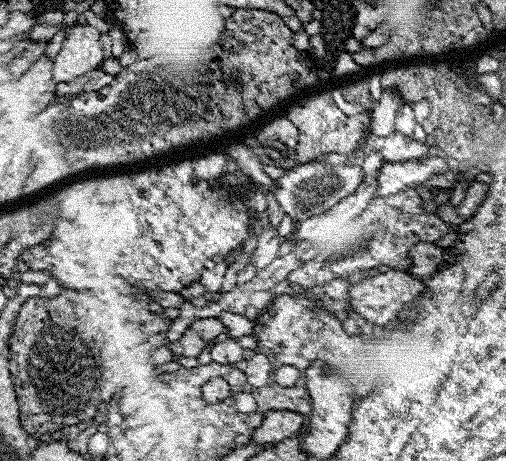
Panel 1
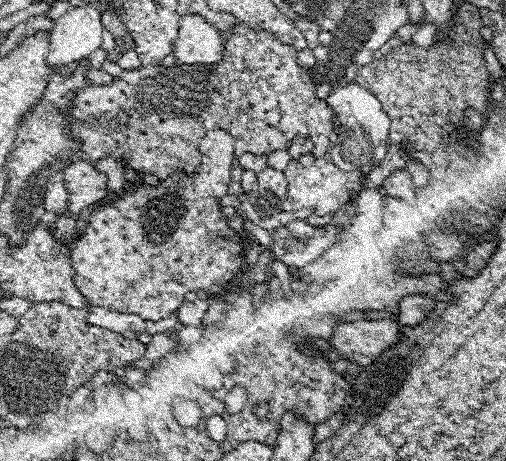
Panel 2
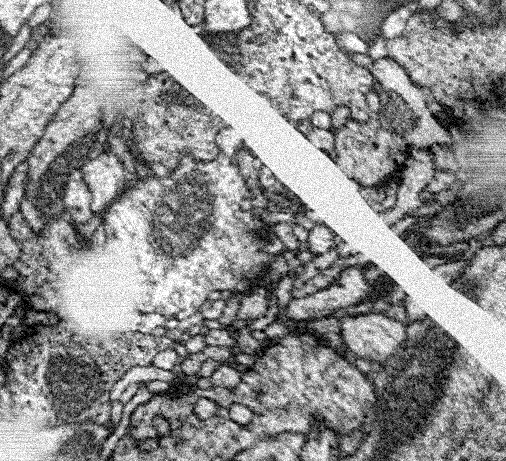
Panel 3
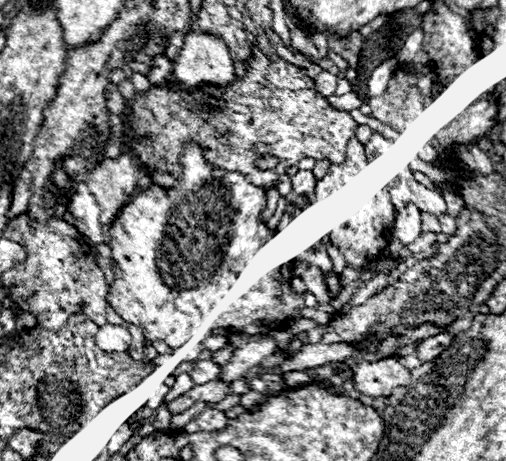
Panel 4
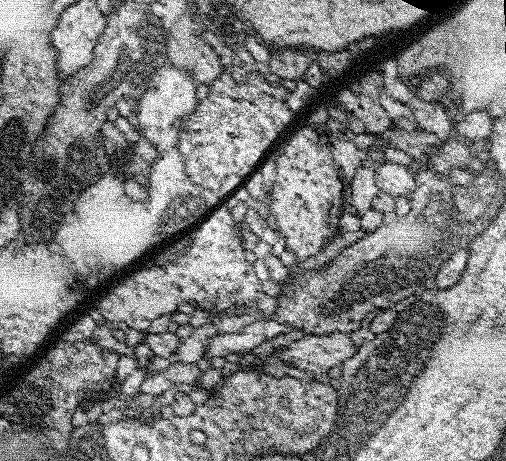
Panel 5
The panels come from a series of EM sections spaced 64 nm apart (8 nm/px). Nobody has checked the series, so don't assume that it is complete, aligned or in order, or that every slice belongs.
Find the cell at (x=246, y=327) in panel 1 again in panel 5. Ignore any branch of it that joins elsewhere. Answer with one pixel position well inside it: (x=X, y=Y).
(x=163, y=345)

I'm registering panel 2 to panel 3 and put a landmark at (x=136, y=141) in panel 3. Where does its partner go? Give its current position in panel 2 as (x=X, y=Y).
(x=122, y=143)

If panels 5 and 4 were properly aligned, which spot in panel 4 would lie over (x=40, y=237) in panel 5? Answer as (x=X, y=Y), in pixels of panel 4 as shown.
(x=55, y=202)

